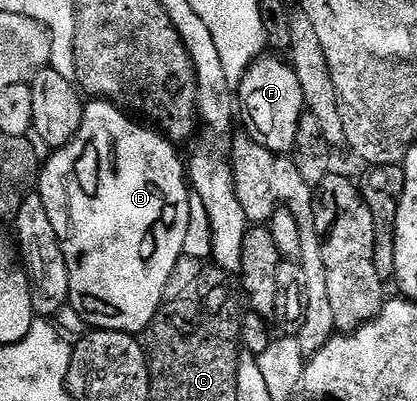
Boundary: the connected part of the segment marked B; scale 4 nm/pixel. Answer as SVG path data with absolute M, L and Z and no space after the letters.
M90 99L84 105L81 113L81 125L62 148L52 153L49 161L44 161L39 172L39 195L45 209L47 218L51 218L51 226L55 226L55 234L61 243L61 249L67 262L69 271L69 304L83 319L89 323L88 327L93 330L115 330L116 332L131 332L141 334L148 329L149 323L155 318L164 301L164 287L173 277L173 271L182 263L185 243L187 242L187 222L191 218L191 184L187 179L187 164L177 153L178 145L168 136L138 122L132 115L126 114L115 104L108 100Z

